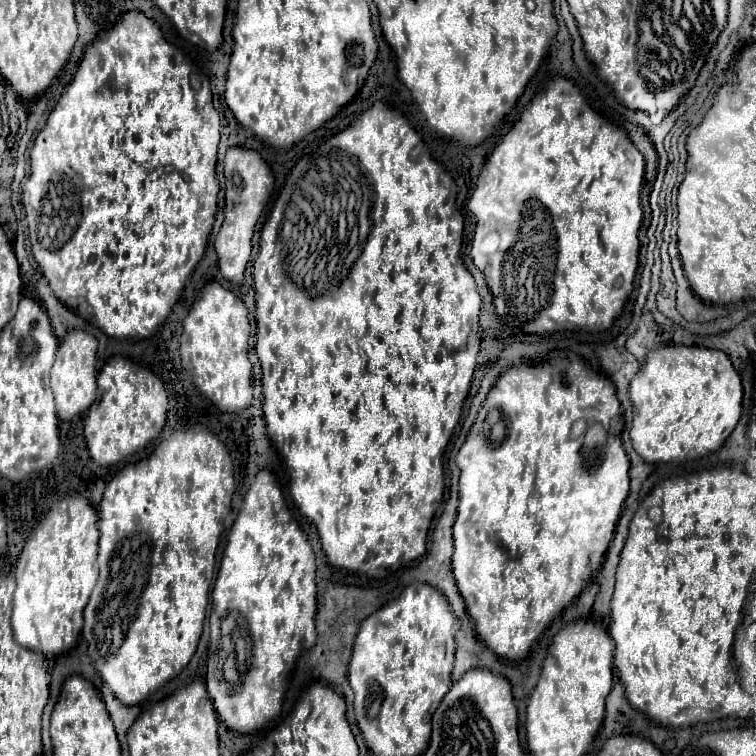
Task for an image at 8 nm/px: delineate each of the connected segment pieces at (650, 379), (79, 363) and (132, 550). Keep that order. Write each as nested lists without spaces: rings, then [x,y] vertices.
[[[661,346],[647,354],[643,368],[631,380],[629,396],[633,402],[631,444],[645,462],[657,464],[697,460],[717,452],[739,422],[743,388],[725,352],[699,346]]]
[[[73,330],[61,340],[55,364],[51,368],[51,388],[55,394],[55,410],[61,420],[73,420],[87,412],[97,396],[97,338],[83,330]]]
[[[197,424],[189,430],[175,432],[167,440],[163,440],[157,450],[139,464],[129,464],[125,466],[105,488],[103,500],[99,504],[99,582],[93,590],[93,596],[85,608],[85,626],[83,626],[83,638],[87,640],[87,652],[93,660],[95,670],[103,678],[103,682],[109,686],[113,696],[123,704],[123,706],[135,706],[141,700],[145,700],[149,694],[153,694],[157,688],[167,684],[171,678],[175,678],[193,658],[199,636],[203,630],[203,620],[205,620],[205,610],[207,610],[207,600],[209,600],[209,590],[215,578],[215,564],[217,564],[217,548],[221,542],[223,534],[223,516],[231,512],[231,496],[235,492],[235,480],[233,480],[233,462],[231,456],[225,448],[225,444],[209,432],[205,426]]]

